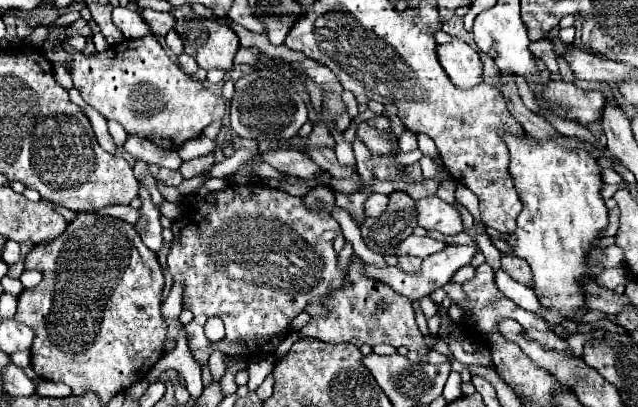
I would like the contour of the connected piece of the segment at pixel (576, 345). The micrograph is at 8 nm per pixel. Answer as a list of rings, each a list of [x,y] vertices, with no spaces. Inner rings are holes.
[[[573,334],[571,338],[567,338],[567,342],[571,344],[571,350],[573,350],[573,354],[577,354],[579,358],[581,358],[581,354],[583,354],[583,344],[585,344],[585,340],[589,340],[591,336],[587,336],[587,334]]]

